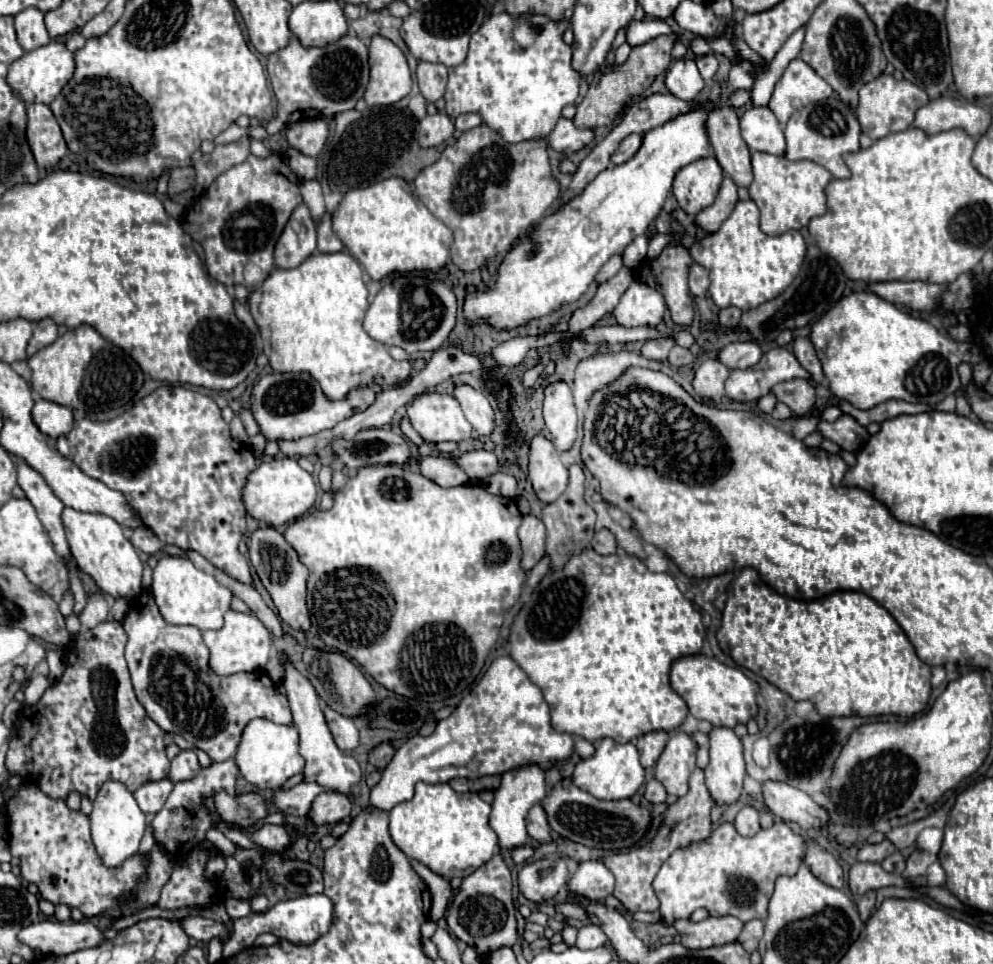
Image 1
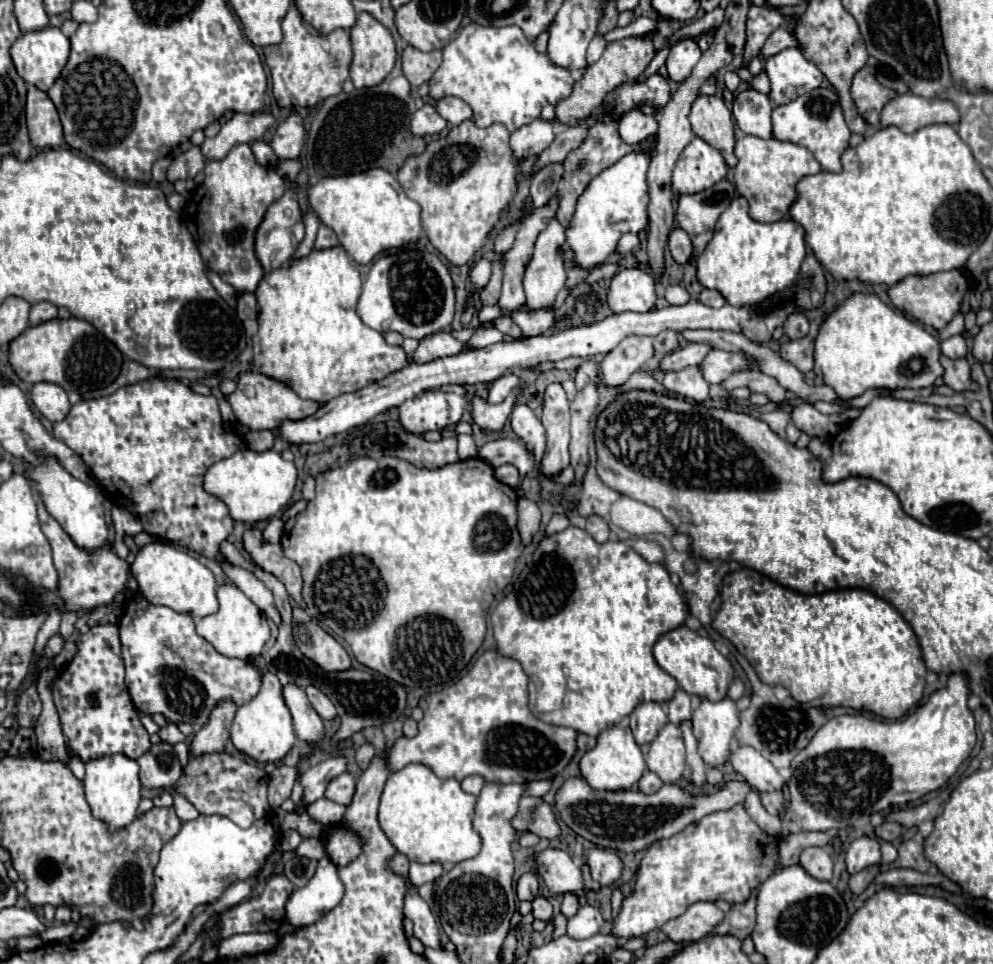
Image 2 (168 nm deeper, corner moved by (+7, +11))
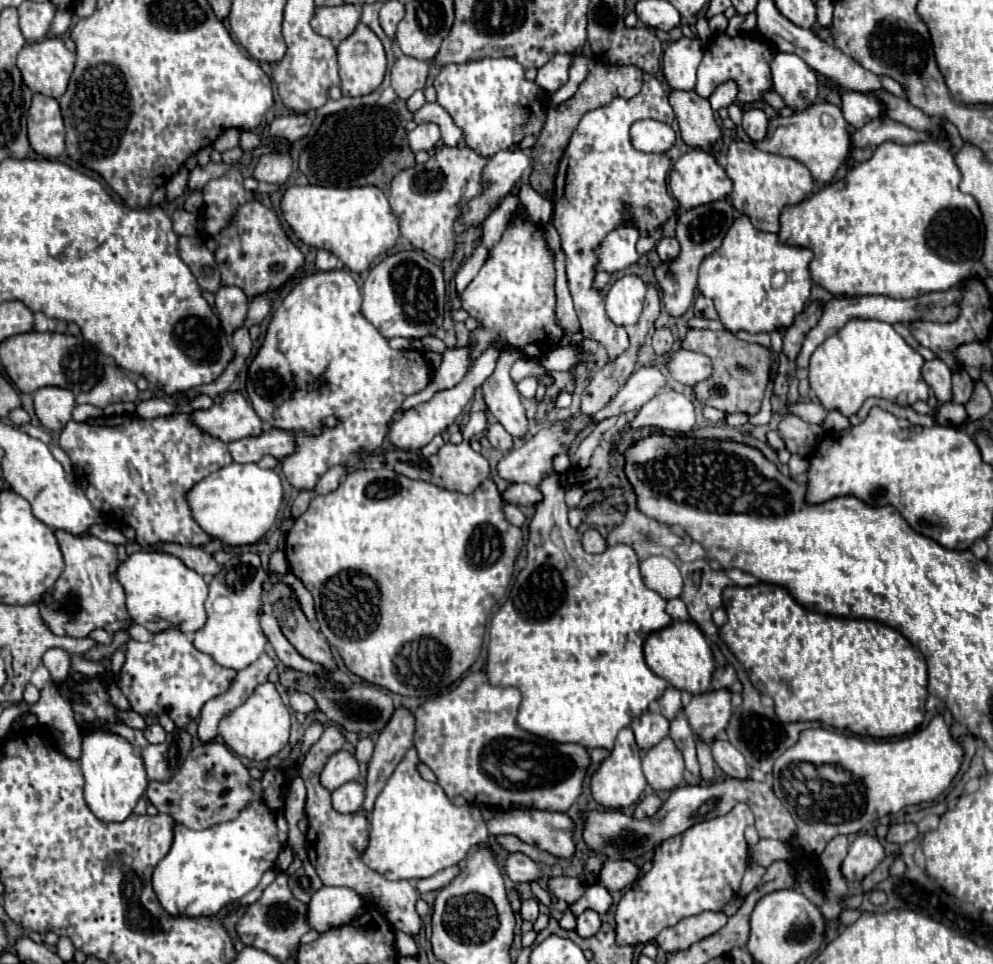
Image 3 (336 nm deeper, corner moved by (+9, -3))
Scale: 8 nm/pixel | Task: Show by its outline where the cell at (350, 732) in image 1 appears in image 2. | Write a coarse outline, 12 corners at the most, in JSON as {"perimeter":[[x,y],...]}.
{"perimeter":[[306,686],[310,704],[322,720],[334,720],[336,708],[322,690]]}

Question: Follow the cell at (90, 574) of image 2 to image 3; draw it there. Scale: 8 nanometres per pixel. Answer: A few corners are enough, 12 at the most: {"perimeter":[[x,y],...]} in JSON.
{"perimeter":[[58,530],[66,568],[38,600],[56,636],[128,632],[116,546]]}

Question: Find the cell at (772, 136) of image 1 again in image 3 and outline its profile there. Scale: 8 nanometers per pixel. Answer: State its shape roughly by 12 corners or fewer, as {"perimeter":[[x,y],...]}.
{"perimeter":[[762,110],[744,112],[742,128],[752,140],[766,136],[768,118]]}

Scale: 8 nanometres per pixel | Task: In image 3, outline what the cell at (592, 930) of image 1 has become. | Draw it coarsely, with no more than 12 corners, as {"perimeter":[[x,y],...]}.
{"perimeter":[[594,910],[578,916],[576,932],[590,938],[600,930],[600,916]]}

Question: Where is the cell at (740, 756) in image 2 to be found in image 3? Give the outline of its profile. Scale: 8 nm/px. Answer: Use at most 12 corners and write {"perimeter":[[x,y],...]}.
{"perimeter":[[728,740],[712,742],[712,756],[724,774],[748,778],[744,756]]}

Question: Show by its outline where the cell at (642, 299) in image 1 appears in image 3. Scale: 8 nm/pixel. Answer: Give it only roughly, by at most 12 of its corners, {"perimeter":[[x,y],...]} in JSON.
{"perimeter":[[636,274],[618,278],[606,312],[618,326],[642,314],[646,284]]}

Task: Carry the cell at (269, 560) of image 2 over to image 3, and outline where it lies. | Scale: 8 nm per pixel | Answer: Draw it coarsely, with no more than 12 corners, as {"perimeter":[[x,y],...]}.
{"perimeter":[[284,574],[296,596],[300,598],[300,606],[306,618],[318,628],[314,614],[314,600],[306,586],[292,574]]}

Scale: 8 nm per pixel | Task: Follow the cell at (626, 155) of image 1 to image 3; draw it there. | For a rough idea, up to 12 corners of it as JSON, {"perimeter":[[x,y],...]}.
{"perimeter":[[658,120],[632,126],[640,152],[664,154],[676,142],[672,126]]}

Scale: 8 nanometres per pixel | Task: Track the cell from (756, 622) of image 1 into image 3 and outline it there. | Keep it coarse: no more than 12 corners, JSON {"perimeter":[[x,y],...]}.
{"perimeter":[[728,586],[720,638],[780,722],[924,722],[926,660],[876,620]]}

